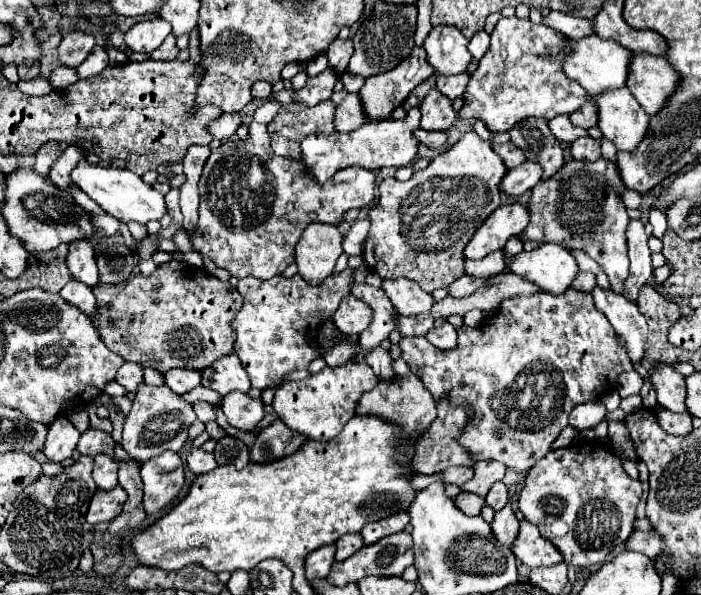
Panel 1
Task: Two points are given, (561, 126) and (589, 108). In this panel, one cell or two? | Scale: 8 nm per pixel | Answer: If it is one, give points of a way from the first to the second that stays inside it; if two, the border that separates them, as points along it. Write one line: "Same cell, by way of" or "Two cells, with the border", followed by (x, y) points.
Two cells, with the border (568, 115), (570, 122), (572, 122), (574, 126), (585, 128), (587, 131)

